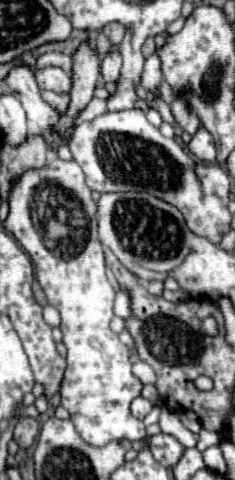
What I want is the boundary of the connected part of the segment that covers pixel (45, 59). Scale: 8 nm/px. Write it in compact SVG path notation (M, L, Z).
M45 53L45 55L41 55L39 59L37 59L37 69L39 67L43 67L43 65L57 65L57 67L61 67L69 77L73 77L73 59L69 57L69 55L65 55L65 53Z

